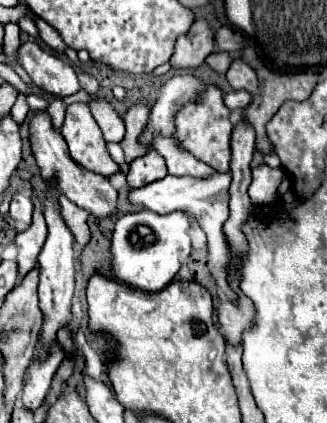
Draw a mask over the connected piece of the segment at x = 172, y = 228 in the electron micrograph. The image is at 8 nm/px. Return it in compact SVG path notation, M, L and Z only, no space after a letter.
M150 210L124 214L118 218L108 266L116 282L122 282L130 288L138 288L144 292L158 292L166 288L180 270L180 264L190 254L190 224L182 212L172 214L156 214Z

